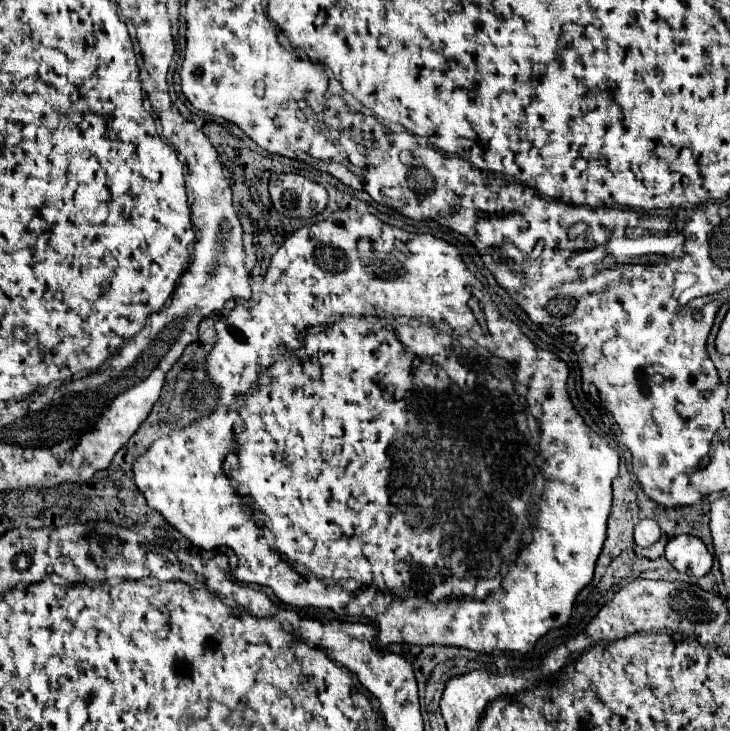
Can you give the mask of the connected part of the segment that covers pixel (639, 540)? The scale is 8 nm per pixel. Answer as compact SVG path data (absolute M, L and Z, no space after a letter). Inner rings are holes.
M641 518L639 524L635 526L635 544L637 546L651 546L659 540L659 536L661 536L661 530L655 520Z

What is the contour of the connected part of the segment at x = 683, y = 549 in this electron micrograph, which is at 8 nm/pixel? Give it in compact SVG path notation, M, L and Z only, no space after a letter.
M689 534L669 540L665 556L675 570L691 576L705 576L713 566L713 556L709 554L707 546L697 536Z

